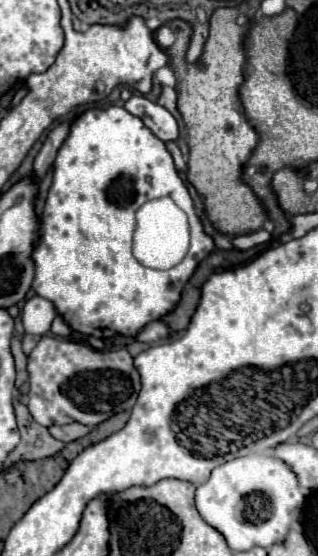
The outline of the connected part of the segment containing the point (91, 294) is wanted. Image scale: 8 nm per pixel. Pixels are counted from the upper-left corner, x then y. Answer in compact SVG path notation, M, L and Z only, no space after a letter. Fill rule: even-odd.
M122 106L88 108L78 114L62 142L52 172L52 184L46 196L38 242L32 250L34 260L34 282L32 288L38 296L50 300L56 312L70 324L72 330L96 336L112 338L116 334L136 336L148 322L164 318L178 304L182 288L190 280L196 266L214 250L212 238L204 232L204 226L194 212L188 188L180 180L172 156L168 154L162 140L158 140L150 128ZM170 196L186 214L190 224L192 246L188 254L170 270L154 270L142 266L132 254L132 234L136 226L136 212L142 204L154 198Z

